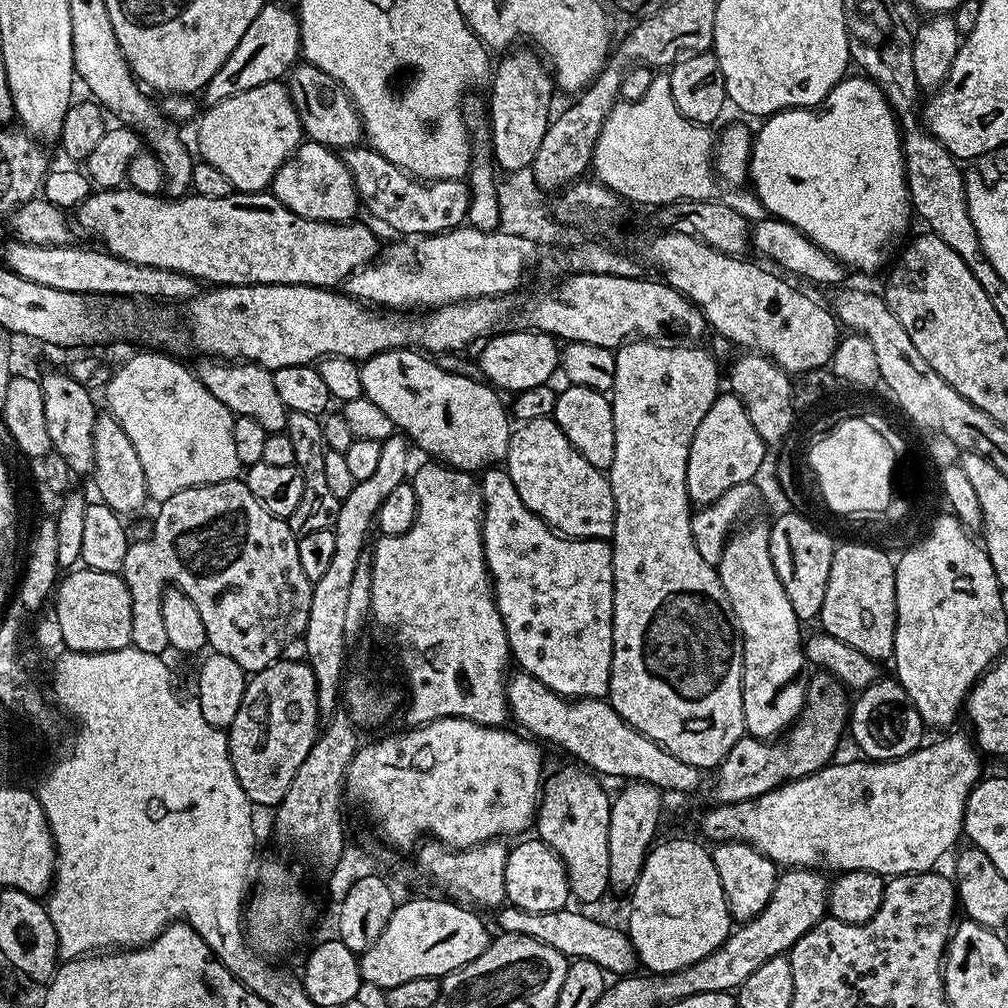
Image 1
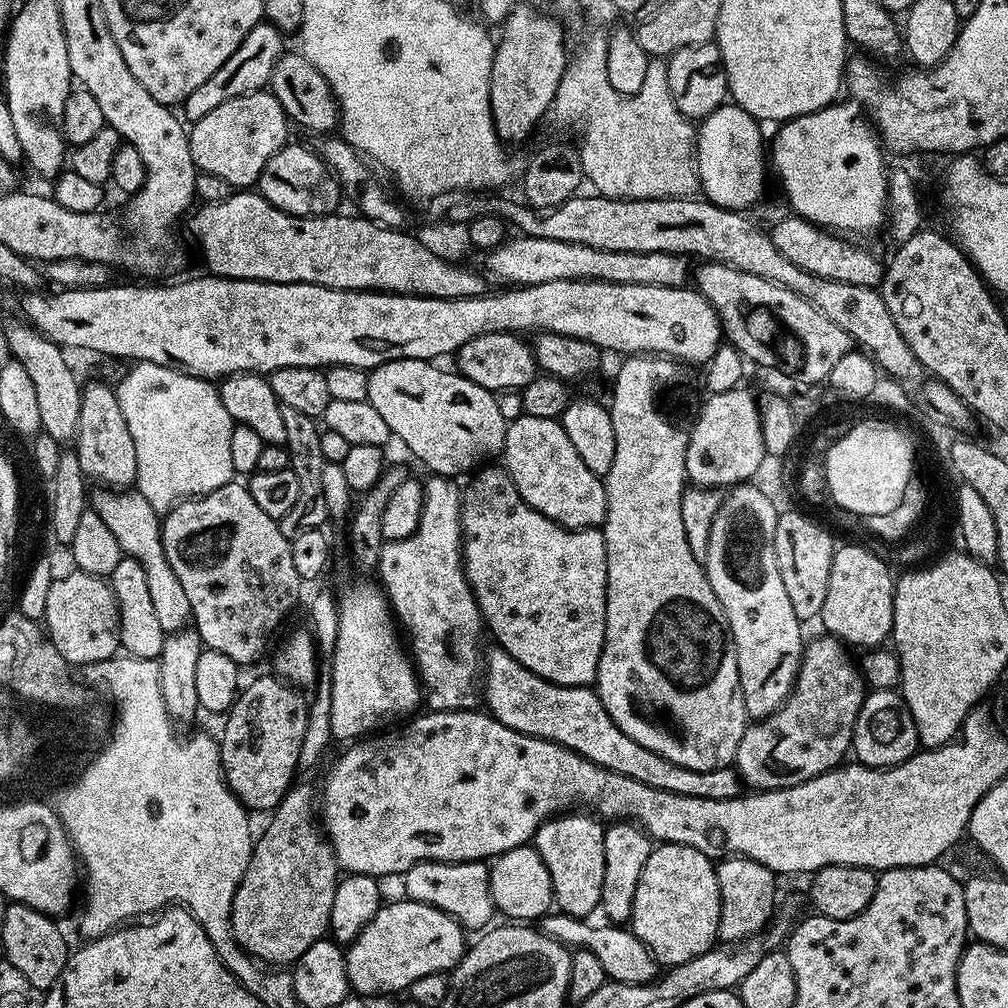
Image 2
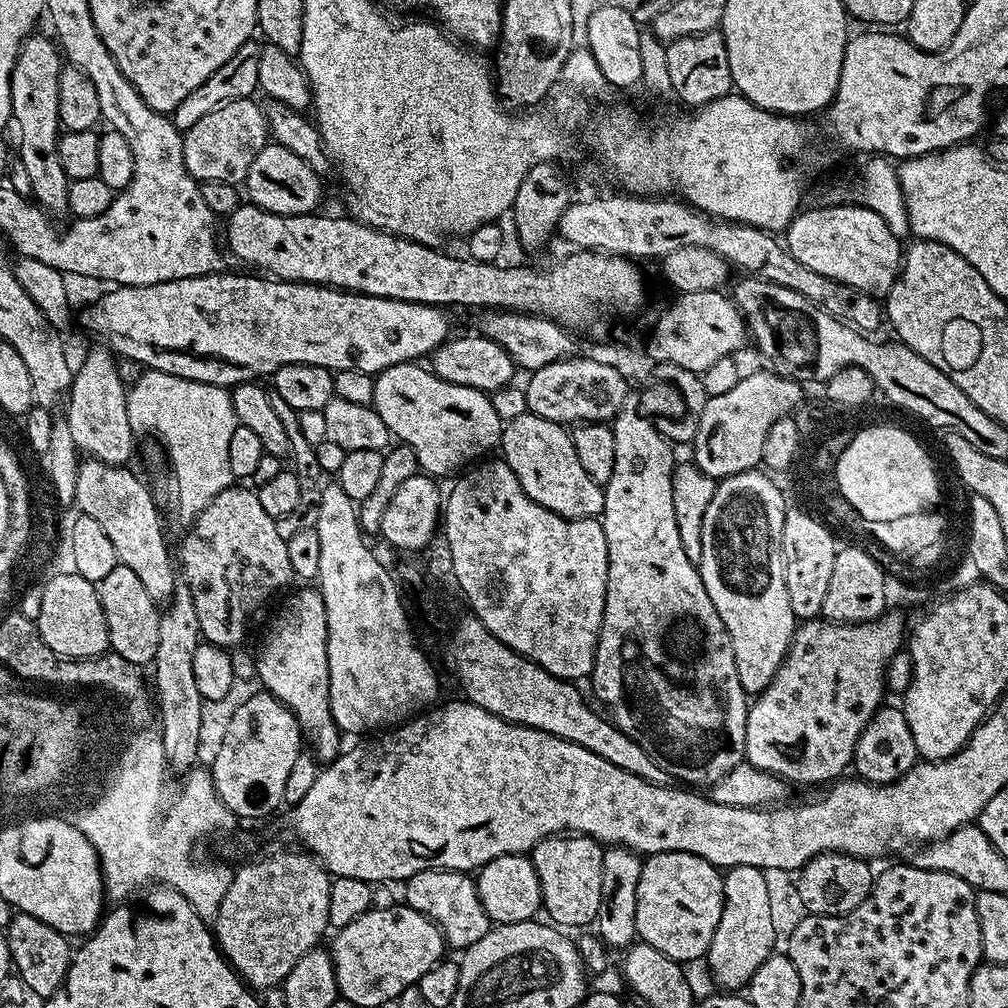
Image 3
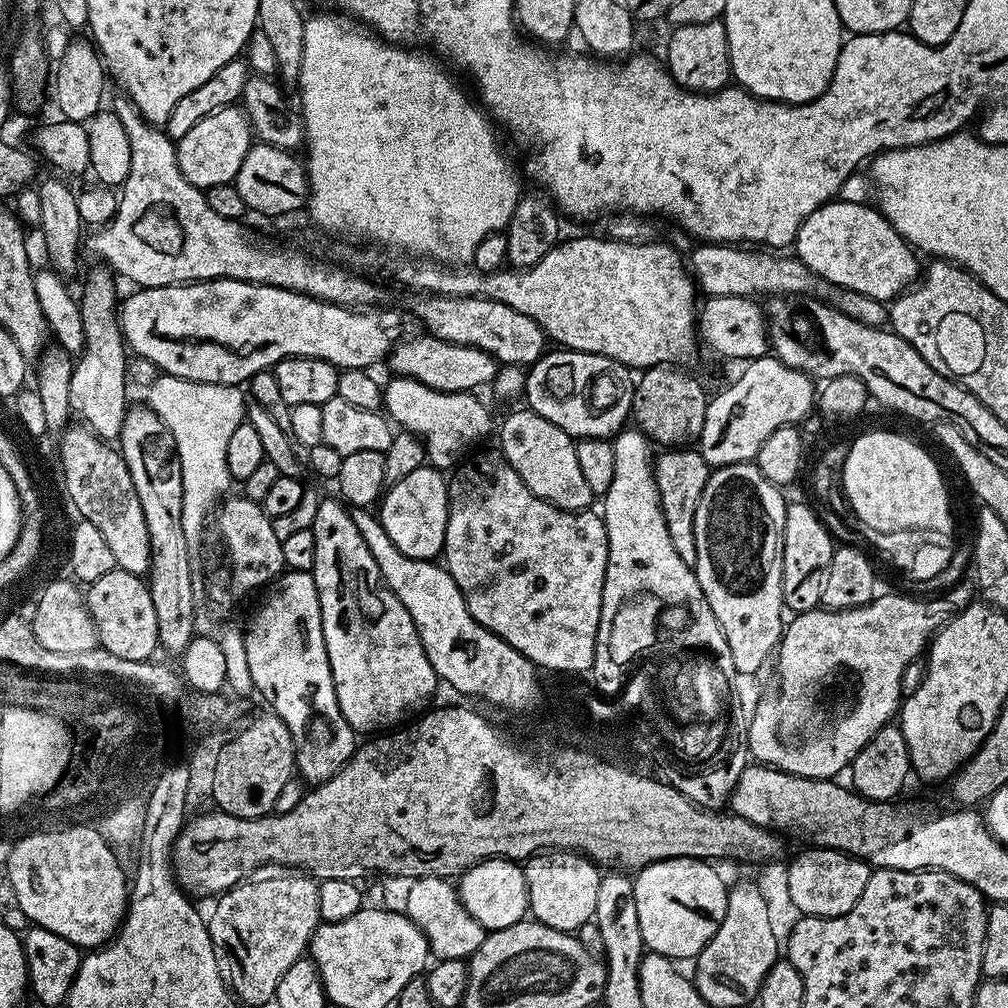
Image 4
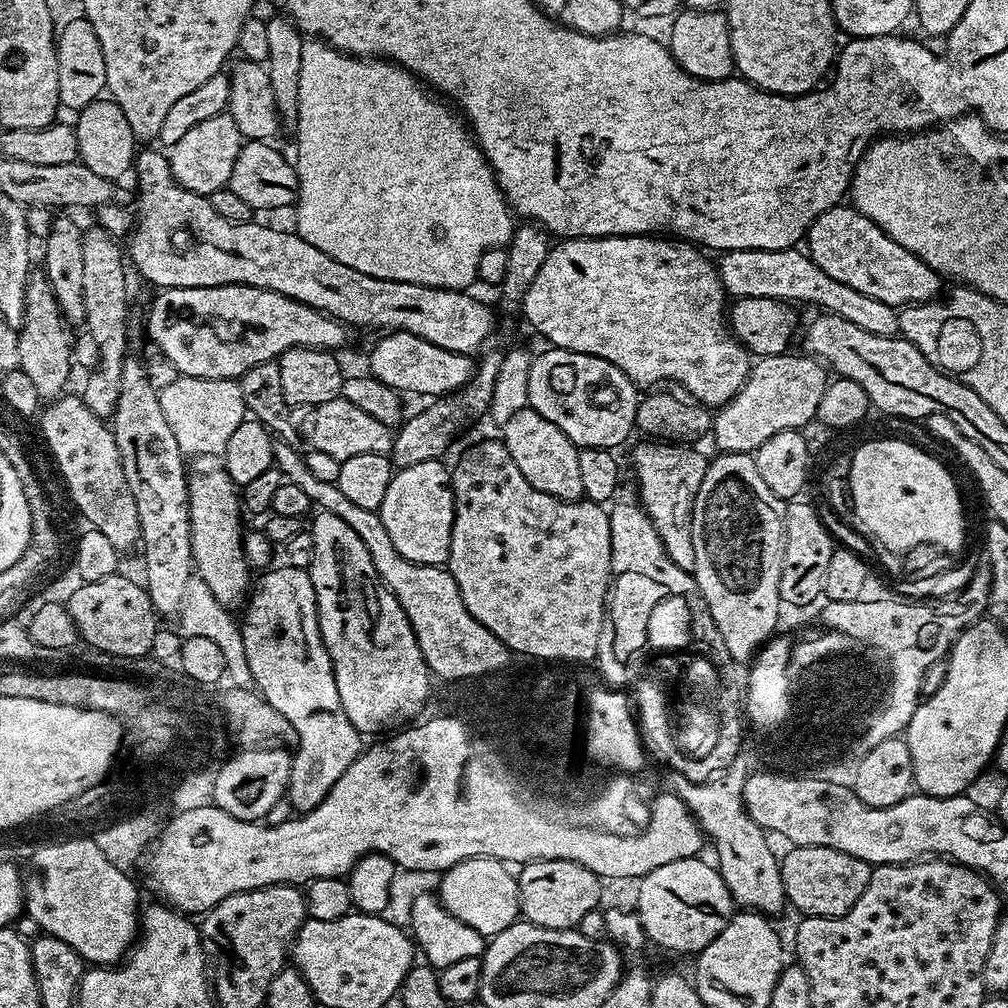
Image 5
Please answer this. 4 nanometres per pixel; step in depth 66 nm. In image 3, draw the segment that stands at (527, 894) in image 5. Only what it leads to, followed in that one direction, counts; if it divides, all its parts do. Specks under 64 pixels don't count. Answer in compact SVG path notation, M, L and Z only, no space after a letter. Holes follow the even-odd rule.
M579 834L548 836L532 847L530 859L538 874L540 903L553 925L564 930L580 930L595 921L598 902L602 902L603 857L604 848L600 843Z

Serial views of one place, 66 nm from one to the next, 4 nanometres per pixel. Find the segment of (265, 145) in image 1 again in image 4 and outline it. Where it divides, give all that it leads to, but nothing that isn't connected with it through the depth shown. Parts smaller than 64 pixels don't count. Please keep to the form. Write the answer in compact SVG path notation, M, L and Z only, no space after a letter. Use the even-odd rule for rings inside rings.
M243 107L220 108L214 114L202 118L187 134L176 141L178 166L194 187L206 190L210 186L231 184L236 179L242 162L254 143L252 124L248 121Z

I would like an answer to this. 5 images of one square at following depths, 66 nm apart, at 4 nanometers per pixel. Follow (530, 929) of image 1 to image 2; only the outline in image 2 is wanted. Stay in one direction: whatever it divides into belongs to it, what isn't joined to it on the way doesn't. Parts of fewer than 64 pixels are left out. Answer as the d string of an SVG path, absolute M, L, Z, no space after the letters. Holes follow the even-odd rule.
M549 914L543 917L542 930L550 938L557 940L559 944L569 949L585 948L590 954L598 957L602 962L602 970L609 981L617 984L651 984L657 979L658 961L652 954L651 948L647 948L632 931L624 926L613 926L604 922L599 928L596 924L588 924L587 919L563 914Z

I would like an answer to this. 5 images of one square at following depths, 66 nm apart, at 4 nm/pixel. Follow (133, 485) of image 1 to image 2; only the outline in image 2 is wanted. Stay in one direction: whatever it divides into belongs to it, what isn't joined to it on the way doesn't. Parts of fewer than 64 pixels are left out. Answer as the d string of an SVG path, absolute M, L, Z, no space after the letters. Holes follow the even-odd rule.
M101 382L91 383L85 383L80 394L82 406L80 407L78 430L74 441L74 447L76 447L74 448L74 454L89 481L97 480L97 485L117 490L131 489L136 483L138 454L134 454L134 438L130 438L130 426L126 426L126 418L122 415L122 406L116 397L115 387Z

